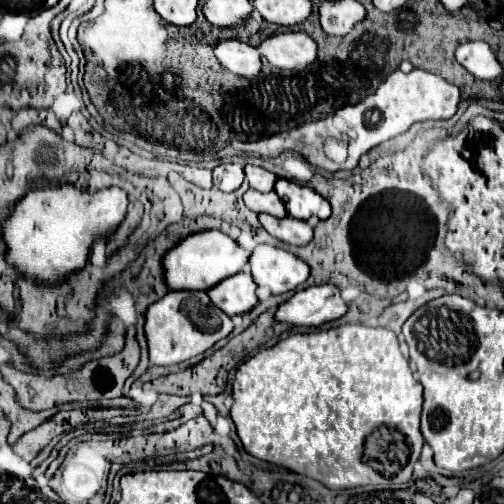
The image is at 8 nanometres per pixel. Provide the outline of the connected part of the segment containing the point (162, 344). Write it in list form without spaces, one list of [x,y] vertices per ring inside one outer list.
[[[167,292],[161,300],[153,302],[145,314],[145,338],[149,344],[149,362],[153,366],[179,364],[183,360],[203,354],[215,342],[219,342],[221,338],[227,338],[231,330],[233,330],[233,324],[229,320],[229,316],[225,316],[225,312],[221,312],[217,306],[213,306],[205,292]]]

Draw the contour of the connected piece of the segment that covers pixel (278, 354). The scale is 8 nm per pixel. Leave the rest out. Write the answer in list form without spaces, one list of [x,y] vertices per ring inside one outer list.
[[[345,324],[331,330],[289,336],[277,346],[261,350],[241,364],[235,374],[233,396],[235,404],[231,408],[231,418],[243,448],[249,454],[293,472],[301,472],[333,490],[381,484],[383,476],[361,460],[365,438],[375,428],[389,426],[391,430],[405,432],[405,438],[421,434],[419,414],[423,404],[423,386],[413,378],[409,362],[401,356],[397,336],[389,328]]]

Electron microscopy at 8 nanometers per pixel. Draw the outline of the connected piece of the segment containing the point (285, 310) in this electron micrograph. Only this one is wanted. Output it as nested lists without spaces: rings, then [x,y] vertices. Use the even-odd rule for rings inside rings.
[[[323,284],[299,290],[293,298],[275,310],[275,320],[299,326],[321,326],[347,312],[347,304],[339,296],[339,288]]]

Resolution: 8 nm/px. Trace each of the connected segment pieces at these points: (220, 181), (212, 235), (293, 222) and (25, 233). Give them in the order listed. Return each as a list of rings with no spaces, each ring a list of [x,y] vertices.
[[[219,164],[213,168],[213,186],[221,192],[233,192],[243,182],[243,168],[239,164]]]
[[[201,230],[185,236],[161,260],[163,278],[169,290],[209,290],[227,276],[233,276],[245,268],[249,252],[243,250],[221,230]]]
[[[261,212],[259,222],[273,238],[287,242],[287,244],[293,244],[293,246],[305,246],[313,238],[313,228],[305,220],[297,220],[291,216],[275,218],[271,214]]]
[[[71,184],[33,190],[17,208],[13,208],[13,216],[5,220],[9,262],[31,280],[63,280],[71,270],[85,266],[95,234],[101,232],[107,236],[113,232],[125,218],[125,212],[127,194],[117,186],[103,188],[101,192],[95,192],[95,196],[85,196],[85,192],[77,192]]]

